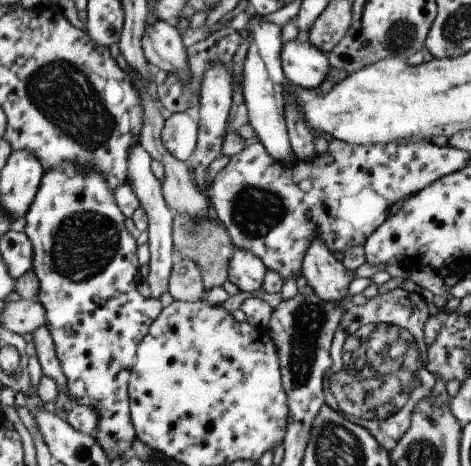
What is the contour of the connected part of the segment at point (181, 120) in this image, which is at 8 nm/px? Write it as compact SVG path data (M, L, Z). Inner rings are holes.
M172 113L162 130L166 148L178 160L187 163L194 155L199 140L199 122L195 113Z

